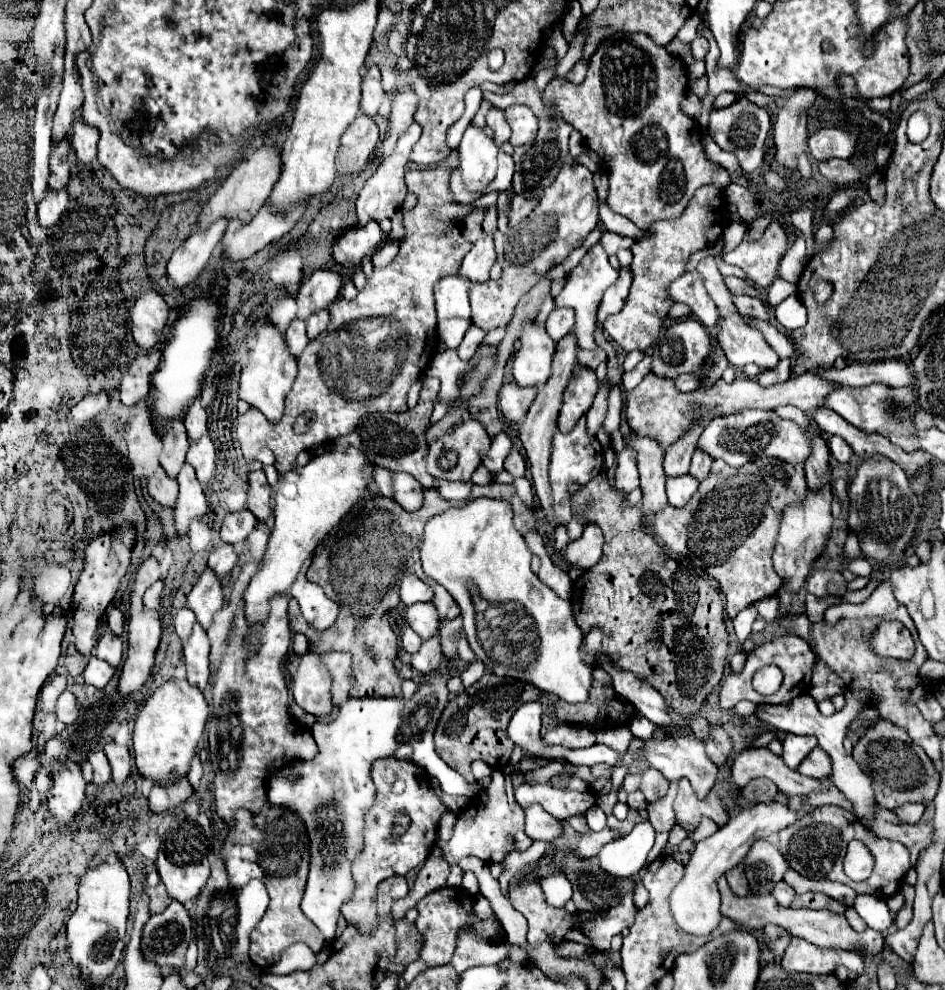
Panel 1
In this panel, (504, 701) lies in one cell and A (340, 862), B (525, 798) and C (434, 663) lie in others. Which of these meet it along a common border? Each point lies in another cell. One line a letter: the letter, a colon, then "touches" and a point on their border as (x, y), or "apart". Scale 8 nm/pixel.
A: touches (439, 755)
B: apart
C: apart

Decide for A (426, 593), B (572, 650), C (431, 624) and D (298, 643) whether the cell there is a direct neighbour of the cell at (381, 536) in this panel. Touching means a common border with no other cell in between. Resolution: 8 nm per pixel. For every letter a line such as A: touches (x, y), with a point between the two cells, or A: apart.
A: touches (421, 579)
B: touches (421, 540)
C: touches (436, 610)
D: touches (305, 637)

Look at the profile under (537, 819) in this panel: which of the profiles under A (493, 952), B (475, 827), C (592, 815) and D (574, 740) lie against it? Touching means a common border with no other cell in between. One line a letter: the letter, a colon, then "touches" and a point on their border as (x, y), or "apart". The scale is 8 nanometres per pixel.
A: apart
B: touches (524, 827)
C: apart
D: apart

